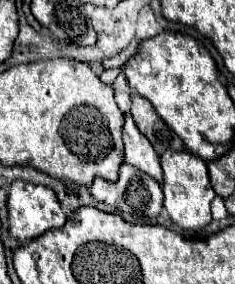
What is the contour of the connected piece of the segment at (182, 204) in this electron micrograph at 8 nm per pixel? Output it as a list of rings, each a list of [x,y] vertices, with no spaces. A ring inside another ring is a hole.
[[[167,151],[161,155],[161,165],[165,173],[163,193],[165,193],[165,209],[173,223],[181,229],[199,231],[211,223],[211,201],[215,199],[215,191],[209,183],[207,165],[201,157],[189,151]]]

